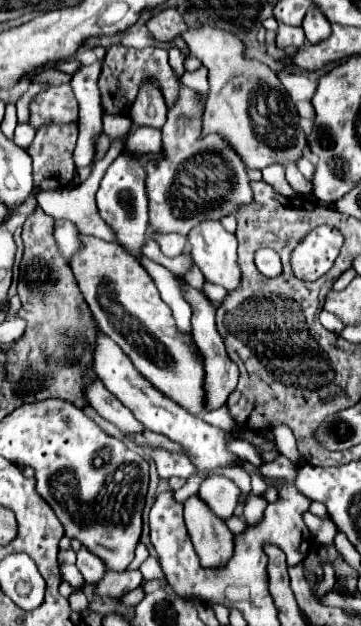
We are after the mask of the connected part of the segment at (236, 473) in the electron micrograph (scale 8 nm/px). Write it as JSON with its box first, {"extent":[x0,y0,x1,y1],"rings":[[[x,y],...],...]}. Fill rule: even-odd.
{"extent":[207,466,251,498],"rings":[[[227,466],[211,470],[207,476],[213,476],[213,474],[223,475],[230,478],[240,488],[242,498],[251,492],[251,478],[249,474],[241,466]]]}

